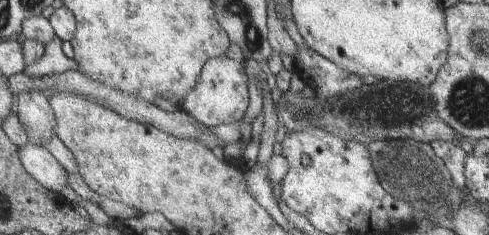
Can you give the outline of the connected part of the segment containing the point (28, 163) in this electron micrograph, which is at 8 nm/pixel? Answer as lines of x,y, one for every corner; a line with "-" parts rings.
28,142
21,148
20,156
29,174
50,191
59,193
64,186
69,186
68,172
45,147

